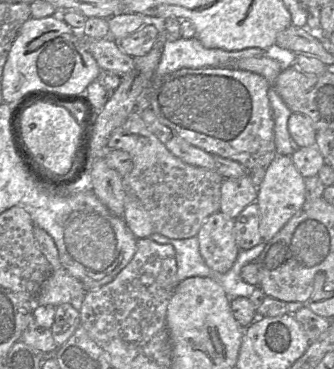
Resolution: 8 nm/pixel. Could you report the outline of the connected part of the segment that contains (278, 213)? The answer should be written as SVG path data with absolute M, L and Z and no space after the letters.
M277 155L266 168L255 202L260 211L262 241L268 242L303 207L306 201L304 179L288 155Z

